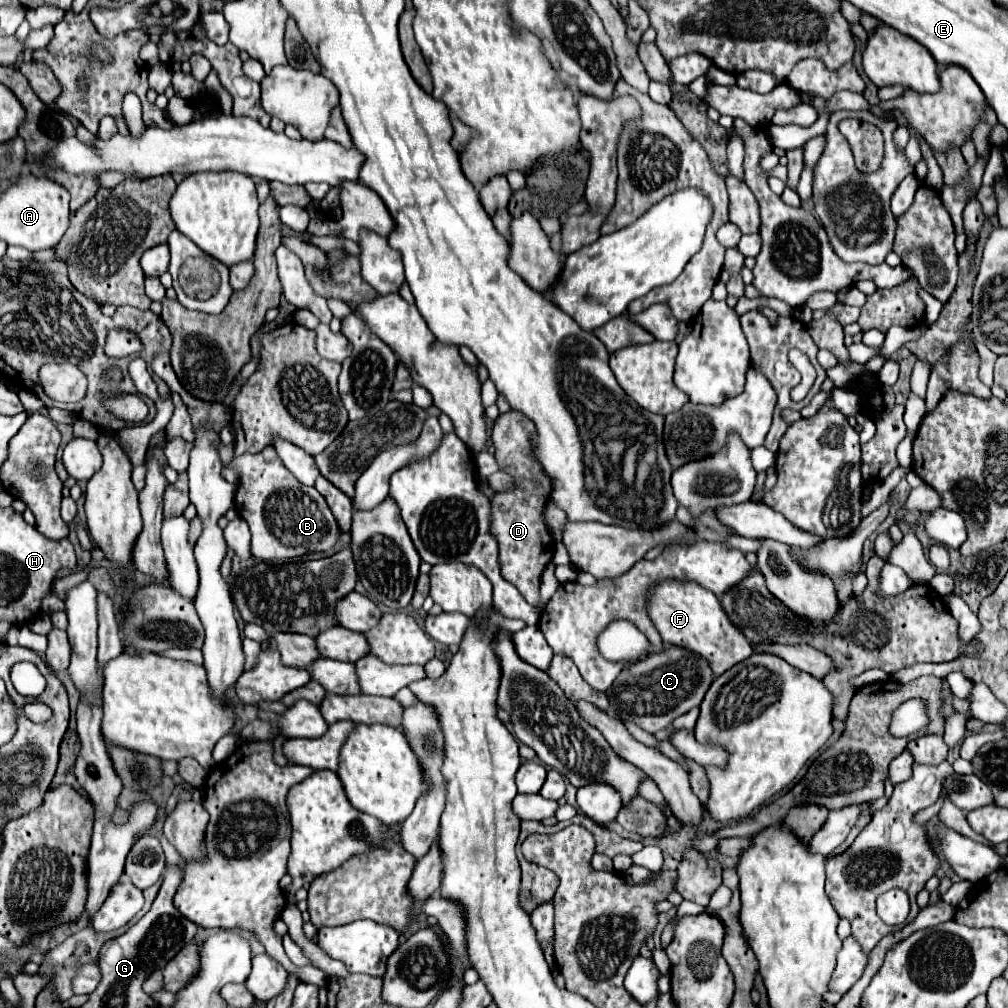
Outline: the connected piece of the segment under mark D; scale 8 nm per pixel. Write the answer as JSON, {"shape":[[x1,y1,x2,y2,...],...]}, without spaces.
{"shape":[[509,410,507,414,501,414,495,420,493,426,493,444,497,448,495,458,501,470,515,478,517,486,511,492,501,492,493,496,491,532,499,542,499,562,501,562,503,578,511,582,529,604,539,608,541,574,547,568,547,564,553,560,553,550,555,550,555,540,545,522,545,506,551,496,553,478,547,476,545,468,541,468,541,462,535,460,535,446,531,442,533,434,535,434,535,424,517,410]]}

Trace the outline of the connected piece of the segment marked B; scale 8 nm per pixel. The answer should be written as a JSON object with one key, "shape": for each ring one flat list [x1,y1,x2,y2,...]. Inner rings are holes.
{"shape":[[275,448,233,456,231,468,239,470,239,502,235,502,235,510,251,528,251,556,255,560,295,558,307,552,325,552,335,546,341,530,325,498,313,486,305,486,291,476]]}

